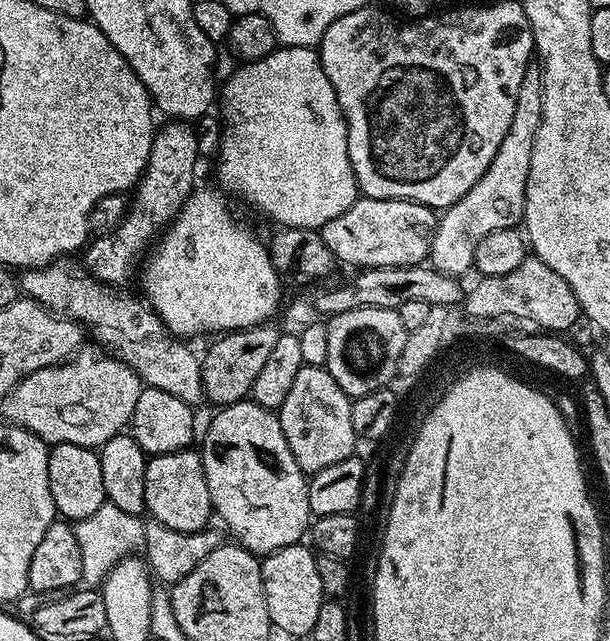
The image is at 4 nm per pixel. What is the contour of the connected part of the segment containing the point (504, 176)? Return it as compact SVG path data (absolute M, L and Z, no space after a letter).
M539 63L529 64L516 95L514 118L510 118L510 130L494 154L494 162L470 186L470 190L458 202L443 209L436 225L430 253L431 267L448 276L463 277L463 272L472 272L476 263L476 247L486 234L494 230L515 228L523 221L526 206L526 178L530 178L530 154L534 154L534 138L538 138L538 126L542 122L542 94L544 74Z

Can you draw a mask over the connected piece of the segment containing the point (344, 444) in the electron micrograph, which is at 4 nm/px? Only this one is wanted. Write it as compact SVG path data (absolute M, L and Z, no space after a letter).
M305 364L298 370L294 386L290 386L290 394L286 394L286 402L282 402L278 415L282 434L286 434L286 442L304 473L326 470L326 466L334 466L334 462L342 462L357 451L358 437L354 422L350 422L351 409L352 400L342 386L334 382L327 367Z

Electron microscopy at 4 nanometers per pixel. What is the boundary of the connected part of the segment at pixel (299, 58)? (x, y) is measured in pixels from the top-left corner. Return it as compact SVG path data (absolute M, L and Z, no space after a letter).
M278 46L266 58L258 58L241 63L240 68L232 72L228 81L223 81L218 92L218 108L224 111L224 137L220 140L220 161L216 164L216 176L220 184L228 192L237 192L248 204L253 204L264 216L269 216L276 226L285 228L314 228L321 229L326 222L338 218L358 198L356 175L348 153L348 127L344 121L342 110L338 106L338 98L334 94L334 86L330 86L330 78L326 78L326 70L322 70L316 48L289 48Z

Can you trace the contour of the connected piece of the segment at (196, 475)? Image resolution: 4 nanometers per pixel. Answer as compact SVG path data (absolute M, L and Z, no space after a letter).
M187 447L181 452L171 452L149 459L146 466L144 506L151 519L157 520L162 526L170 526L170 530L205 531L209 527L208 519L213 519L214 513L210 502L210 486L206 484L199 451Z

